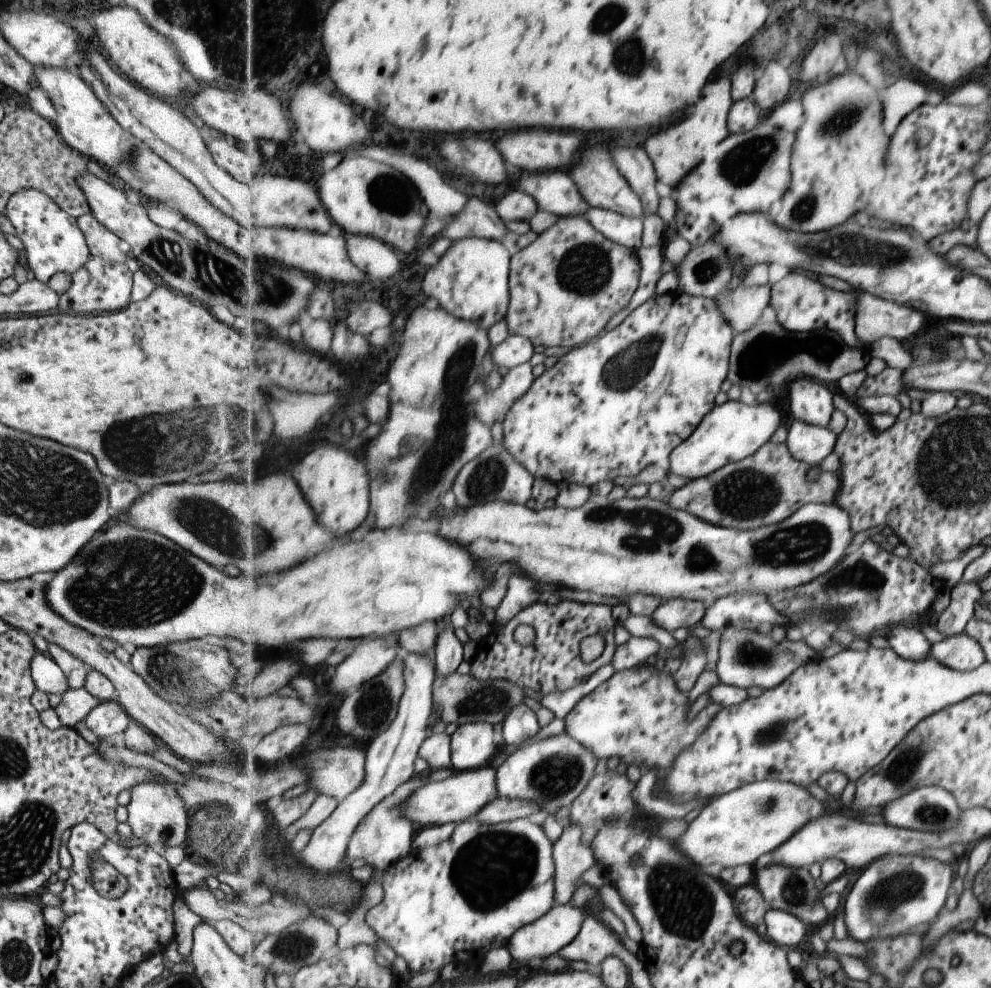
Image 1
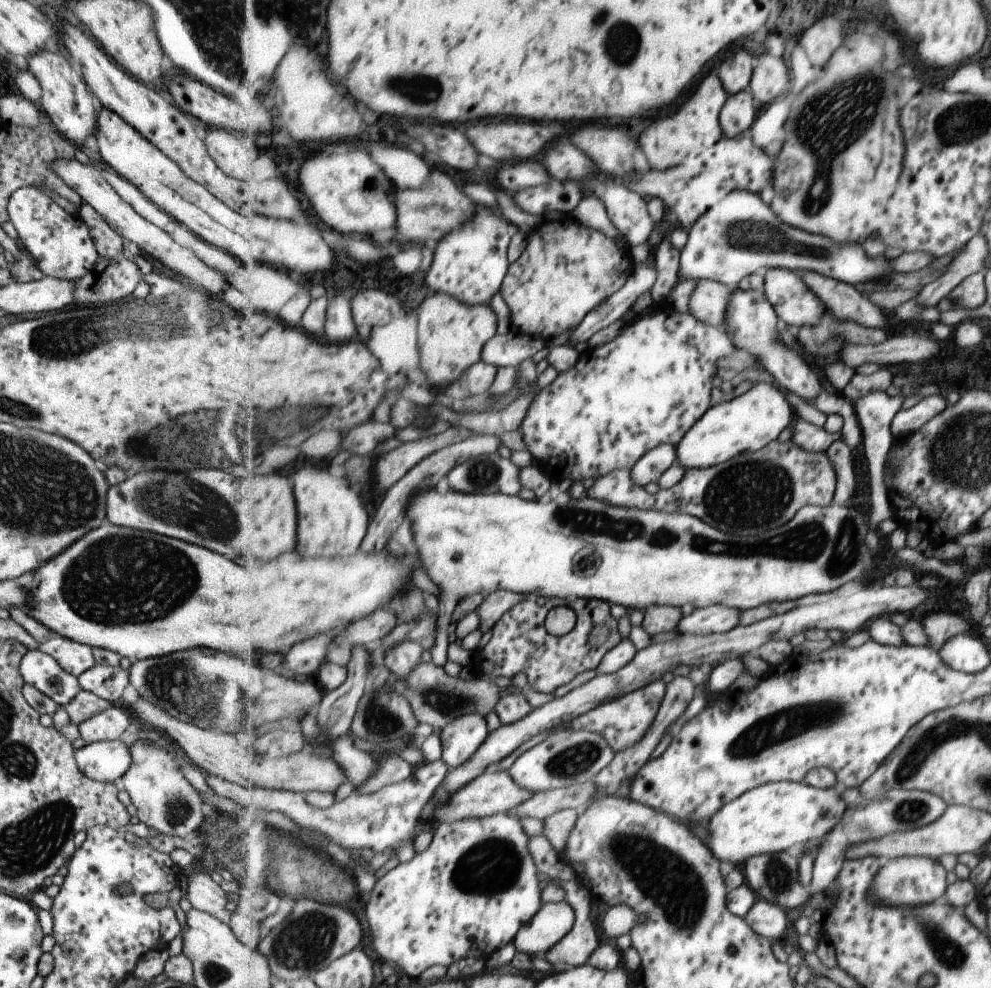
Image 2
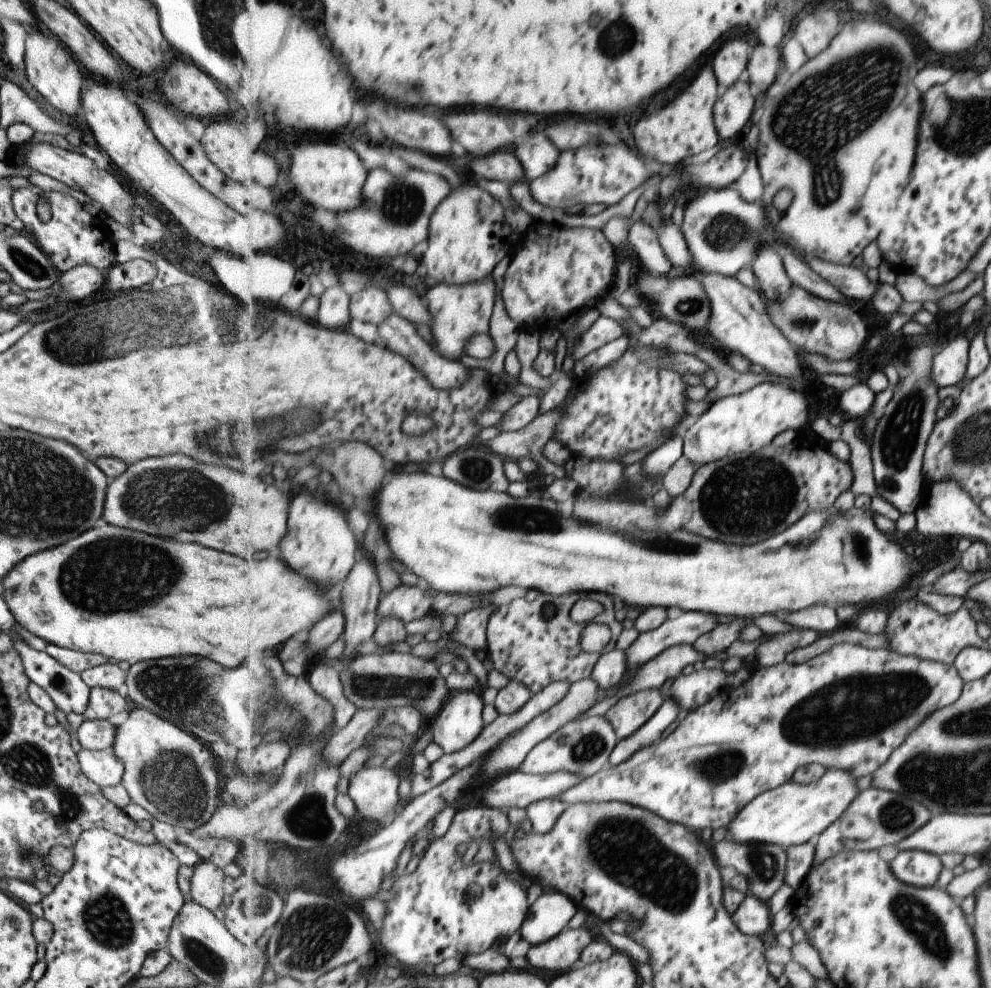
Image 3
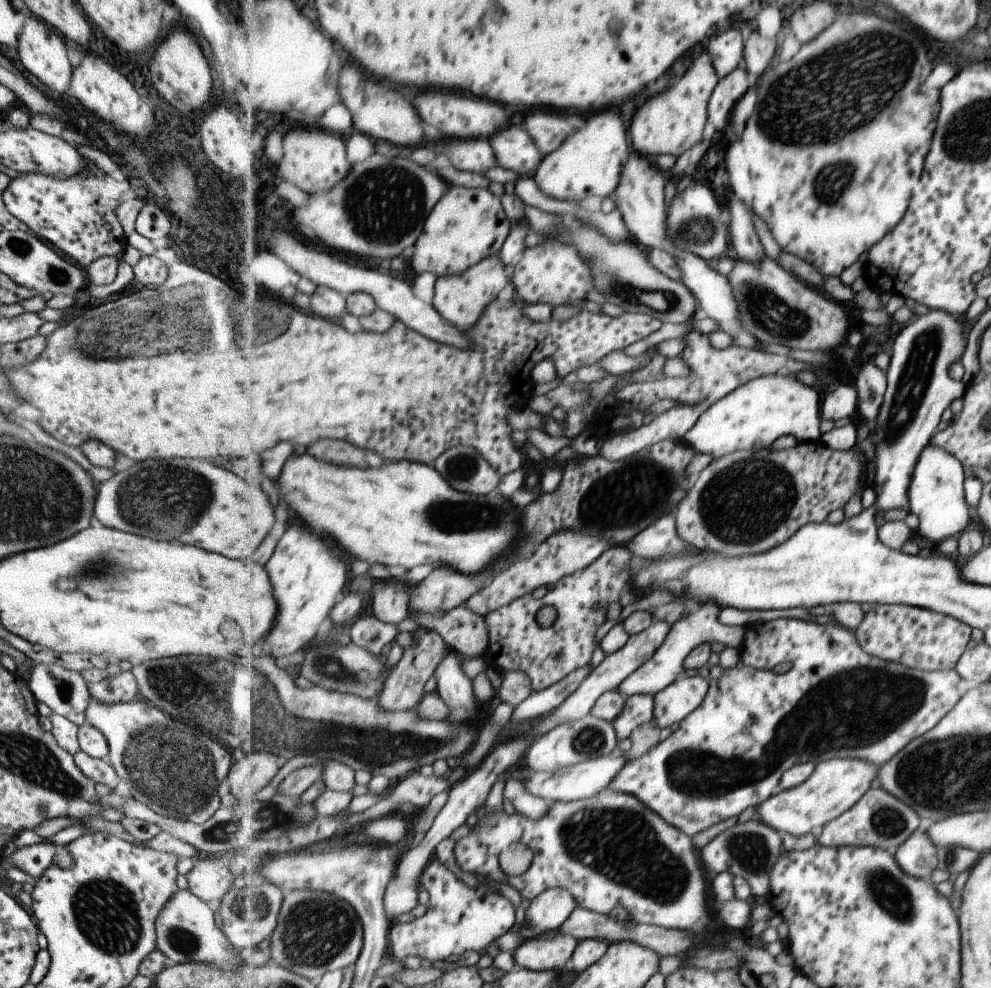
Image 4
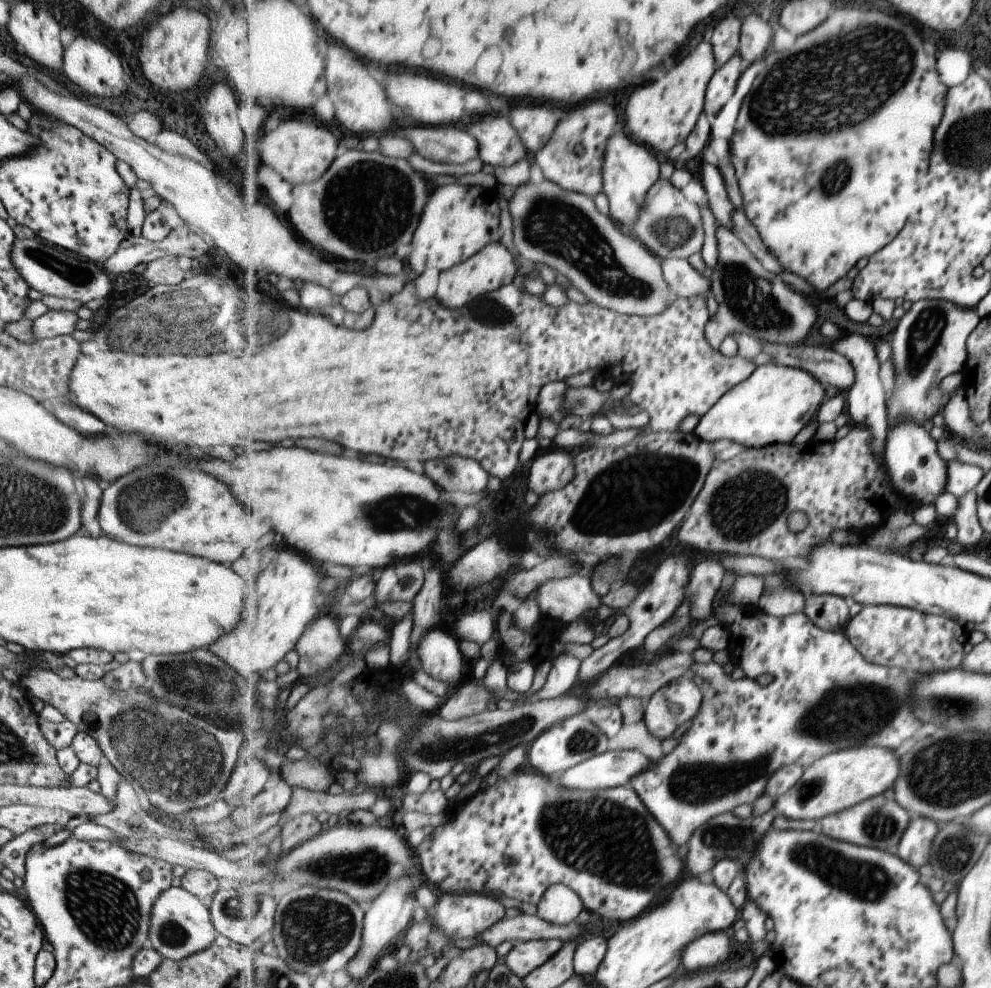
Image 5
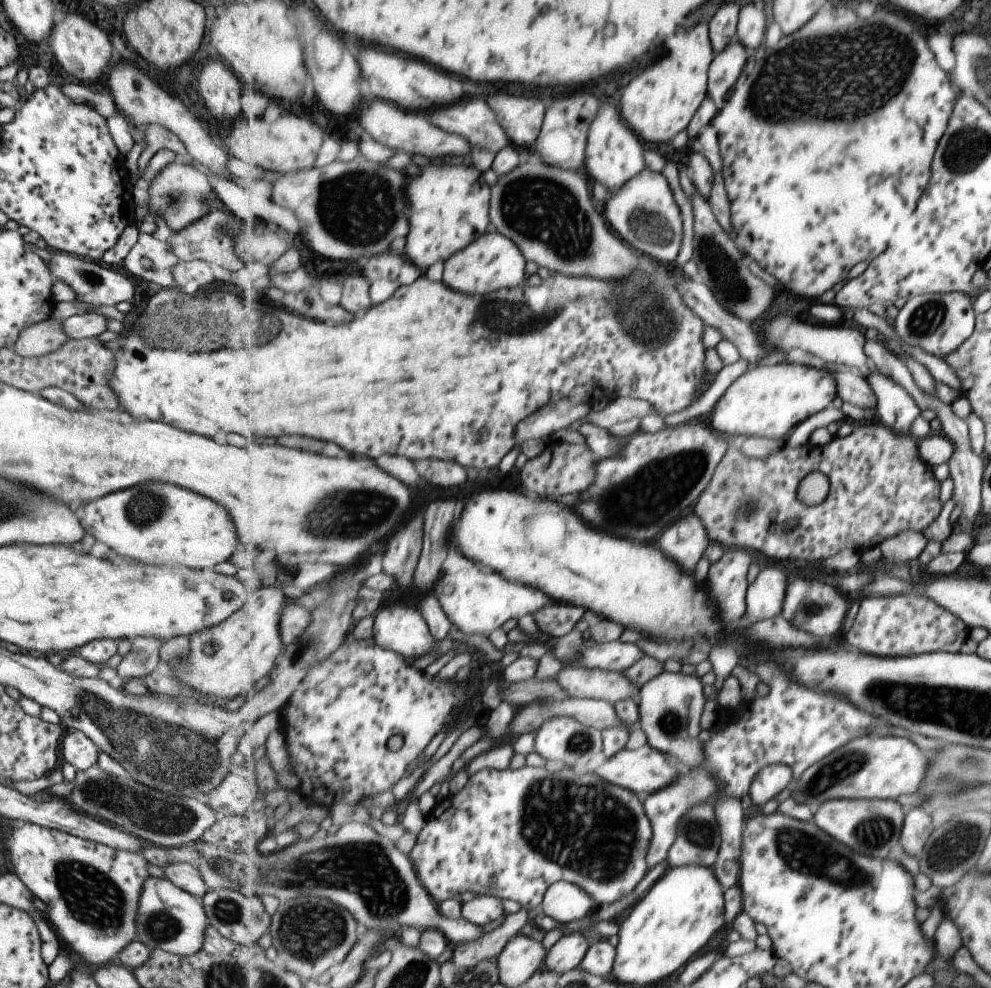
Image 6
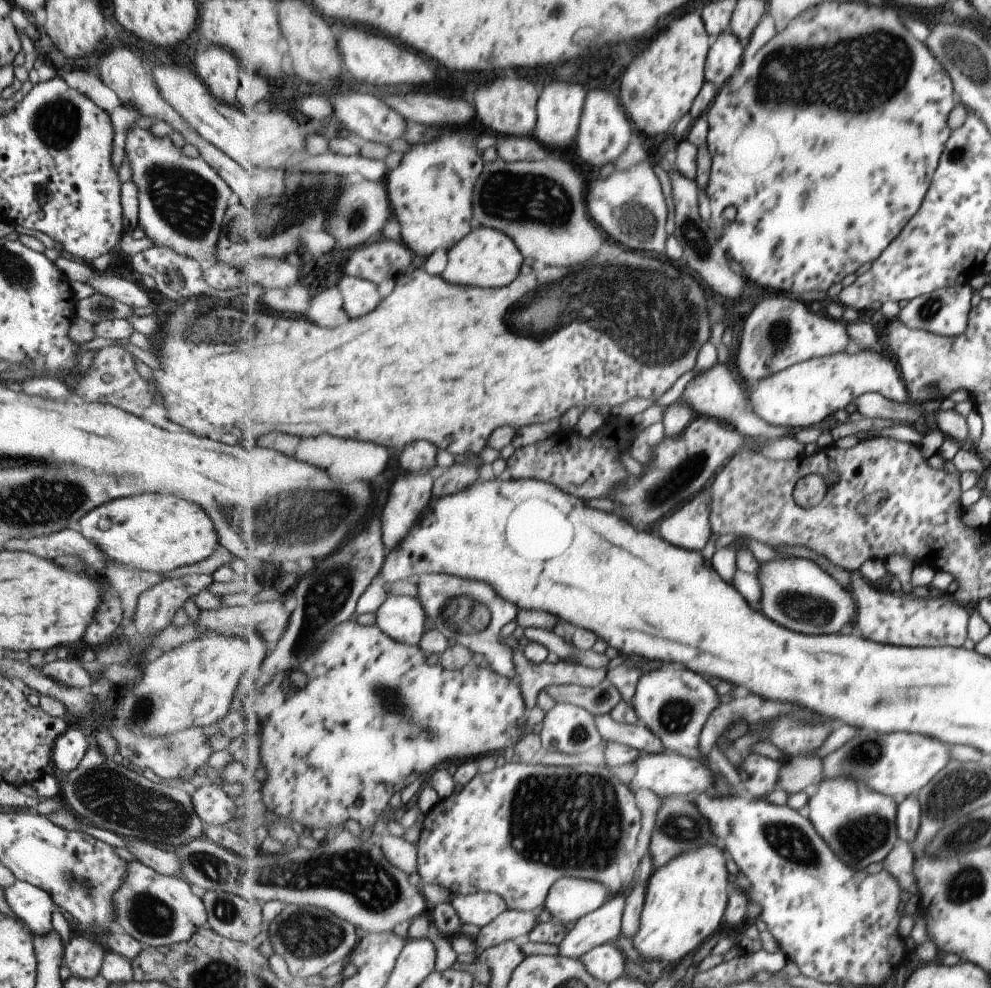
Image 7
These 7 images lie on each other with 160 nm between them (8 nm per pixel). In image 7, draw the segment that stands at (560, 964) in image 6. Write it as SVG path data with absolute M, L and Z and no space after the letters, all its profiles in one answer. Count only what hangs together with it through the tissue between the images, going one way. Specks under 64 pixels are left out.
M628 893L610 896L601 908L571 925L559 944L559 954L578 959L598 946L617 944L616 940L622 933L627 896Z

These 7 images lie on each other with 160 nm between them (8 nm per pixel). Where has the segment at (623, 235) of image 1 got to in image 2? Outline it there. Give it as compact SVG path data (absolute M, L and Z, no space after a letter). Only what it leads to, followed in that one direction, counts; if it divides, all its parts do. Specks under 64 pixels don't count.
M598 196L585 197L585 200L579 203L576 210L571 213L571 217L575 218L582 225L585 224L587 226L587 224L589 224L589 228L606 233L606 235L610 236L612 239L618 234L625 240L625 238L618 232L618 228L614 225L612 218L608 215L606 204L603 202L603 199Z

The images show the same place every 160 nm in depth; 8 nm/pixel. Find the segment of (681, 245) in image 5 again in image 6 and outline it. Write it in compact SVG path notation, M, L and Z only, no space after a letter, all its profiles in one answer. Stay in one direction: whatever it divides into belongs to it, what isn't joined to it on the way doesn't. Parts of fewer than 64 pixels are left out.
M648 167L631 178L615 196L601 205L606 220L621 237L632 247L658 262L675 262L681 238L683 238L683 218L668 178Z

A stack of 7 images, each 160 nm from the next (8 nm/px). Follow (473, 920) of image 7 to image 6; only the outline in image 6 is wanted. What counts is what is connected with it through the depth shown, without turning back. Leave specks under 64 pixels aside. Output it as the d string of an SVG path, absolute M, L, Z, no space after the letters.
M477 895L467 901L462 907L463 917L477 926L485 926L489 922L499 920L504 916L503 900L491 895Z

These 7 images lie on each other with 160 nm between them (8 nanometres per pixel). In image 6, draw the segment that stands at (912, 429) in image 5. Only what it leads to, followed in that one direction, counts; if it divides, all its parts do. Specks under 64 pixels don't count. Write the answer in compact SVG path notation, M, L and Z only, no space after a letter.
M877 370L871 371L866 378L876 392L878 406L875 406L876 418L898 435L912 435L909 424L919 415L920 408L909 396L909 391L890 376Z

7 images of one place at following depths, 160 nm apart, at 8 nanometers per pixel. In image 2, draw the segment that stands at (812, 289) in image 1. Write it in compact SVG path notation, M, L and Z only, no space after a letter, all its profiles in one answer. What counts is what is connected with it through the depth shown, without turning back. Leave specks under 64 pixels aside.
M770 268L762 272L764 277L763 291L776 310L783 326L795 330L805 324L815 324L825 314L825 304L815 296L815 293L801 280L796 271L786 268Z

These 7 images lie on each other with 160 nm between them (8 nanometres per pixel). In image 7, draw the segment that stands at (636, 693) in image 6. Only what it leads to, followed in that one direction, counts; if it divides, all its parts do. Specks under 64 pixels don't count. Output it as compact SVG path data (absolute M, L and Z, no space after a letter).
M515 643L510 650L513 650L515 674L529 709L537 704L541 689L547 690L551 685L594 687L605 680L606 668L591 668L561 660L553 664L544 662L536 665L526 658L524 648Z

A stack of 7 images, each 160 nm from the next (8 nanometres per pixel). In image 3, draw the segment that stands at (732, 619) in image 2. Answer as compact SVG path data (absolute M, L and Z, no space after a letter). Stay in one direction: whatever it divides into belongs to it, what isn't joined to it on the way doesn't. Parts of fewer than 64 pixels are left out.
M685 612L675 620L666 620L658 629L640 633L628 649L628 672L639 669L653 658L658 657L664 650L680 644L695 644L695 641L704 634L711 632L717 626L717 615L703 614L703 612Z

